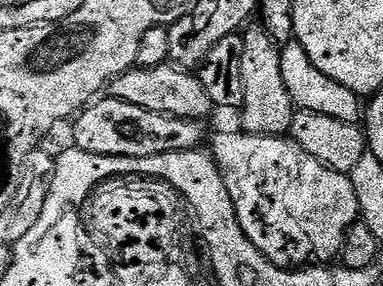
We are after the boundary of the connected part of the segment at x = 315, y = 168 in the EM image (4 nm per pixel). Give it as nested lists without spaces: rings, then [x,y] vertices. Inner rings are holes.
[[[217,135],[213,139],[211,158],[221,171],[235,205],[235,213],[243,233],[276,265],[286,269],[294,265],[329,265],[340,256],[341,247],[354,223],[361,215],[359,197],[352,178],[346,172],[332,171],[327,165],[315,161],[292,138],[275,135]]]

